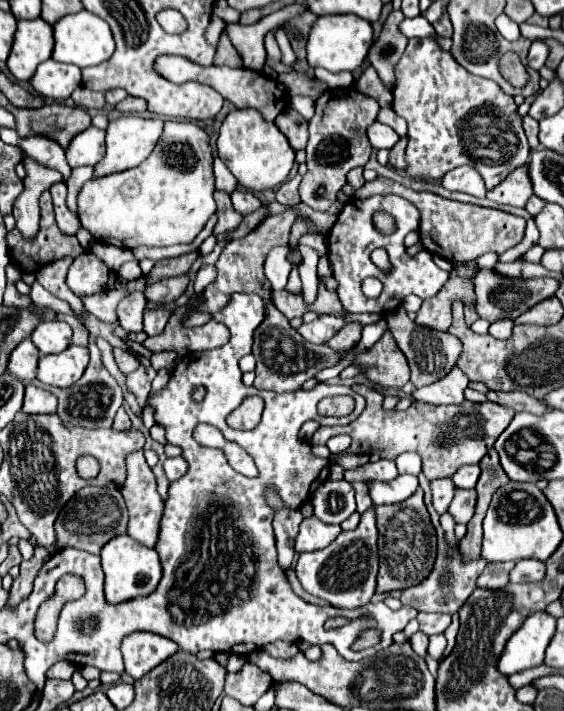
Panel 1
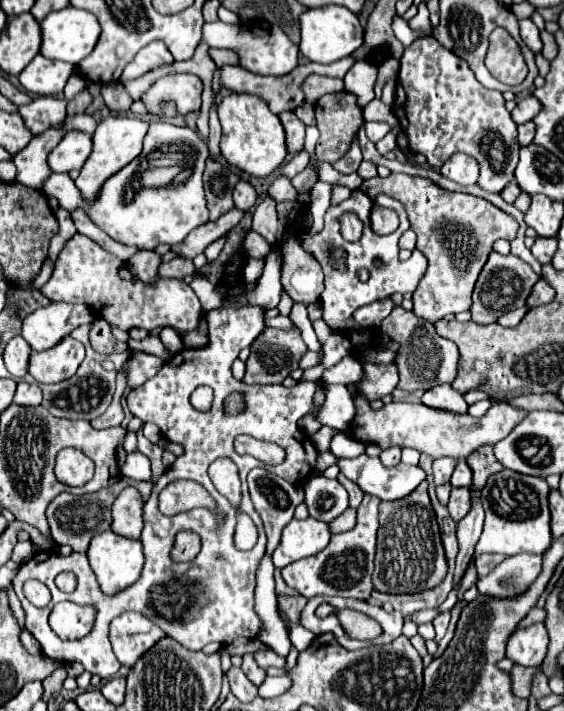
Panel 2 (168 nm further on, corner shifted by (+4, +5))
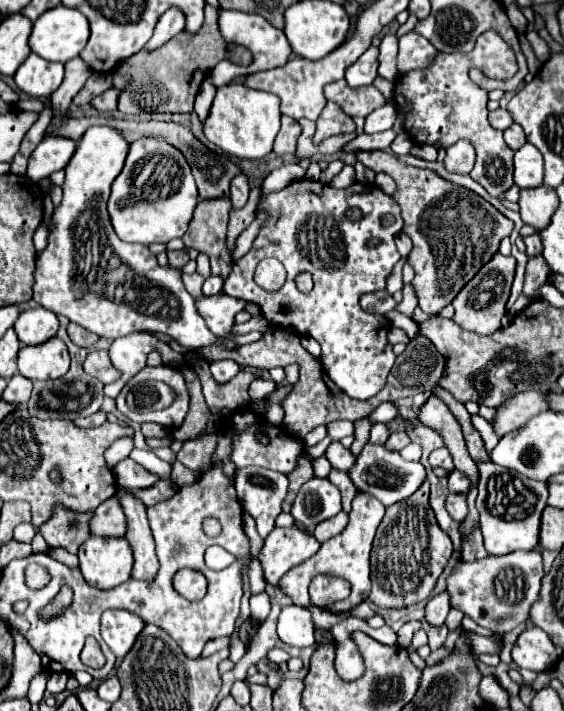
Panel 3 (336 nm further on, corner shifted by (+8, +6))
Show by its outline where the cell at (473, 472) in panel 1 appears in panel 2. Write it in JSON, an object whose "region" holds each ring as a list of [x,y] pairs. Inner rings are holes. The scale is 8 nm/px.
{"region":[[[459,461],[455,471],[453,471],[453,477],[451,477],[451,485],[453,487],[469,487],[471,485],[471,469],[465,461]]]}

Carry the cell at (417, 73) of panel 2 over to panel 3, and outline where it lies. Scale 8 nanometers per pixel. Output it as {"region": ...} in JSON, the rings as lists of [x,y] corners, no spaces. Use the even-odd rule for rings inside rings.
{"region":[[[487,32],[487,36],[481,36],[473,48],[473,52],[469,54],[439,54],[435,58],[435,62],[427,68],[427,70],[413,70],[409,74],[399,76],[397,84],[395,84],[395,104],[397,108],[401,108],[405,112],[405,132],[419,144],[439,144],[439,146],[451,146],[455,144],[459,138],[467,138],[475,150],[477,150],[477,162],[475,168],[471,172],[471,178],[475,182],[479,182],[491,196],[499,198],[503,196],[515,182],[513,182],[513,150],[509,146],[505,146],[503,142],[503,132],[491,128],[489,120],[487,120],[487,92],[481,90],[475,82],[471,82],[469,78],[469,70],[471,68],[479,68],[481,60],[485,62],[485,56],[481,56],[481,50],[485,46],[507,46],[507,56],[515,56],[513,50],[509,48],[509,44],[497,34],[497,32]]]}

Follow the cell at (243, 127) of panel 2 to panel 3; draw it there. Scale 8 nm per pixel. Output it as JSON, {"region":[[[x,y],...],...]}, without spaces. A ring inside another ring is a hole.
{"region":[[[231,82],[227,86],[217,88],[205,122],[205,136],[207,140],[237,158],[255,160],[267,156],[273,150],[273,140],[279,132],[279,118],[279,98],[275,94],[253,90],[239,82]]]}

